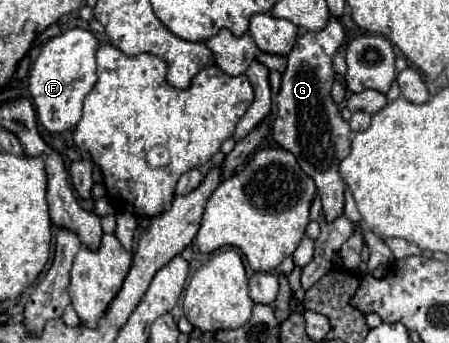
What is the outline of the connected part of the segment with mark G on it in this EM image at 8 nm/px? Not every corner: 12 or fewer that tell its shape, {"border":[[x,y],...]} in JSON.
{"border":[[336,16],[288,54],[274,140],[344,214],[352,130],[330,98]]}

